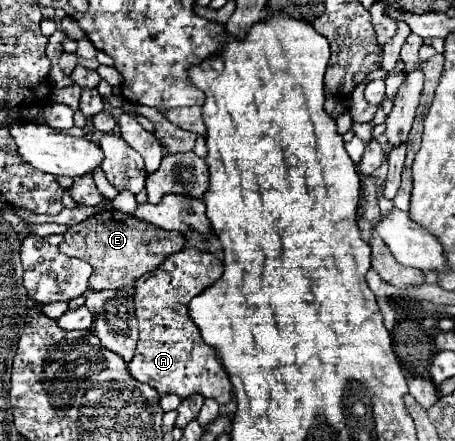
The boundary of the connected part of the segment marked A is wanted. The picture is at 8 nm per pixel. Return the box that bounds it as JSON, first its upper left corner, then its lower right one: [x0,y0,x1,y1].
[129,248,231,404]

